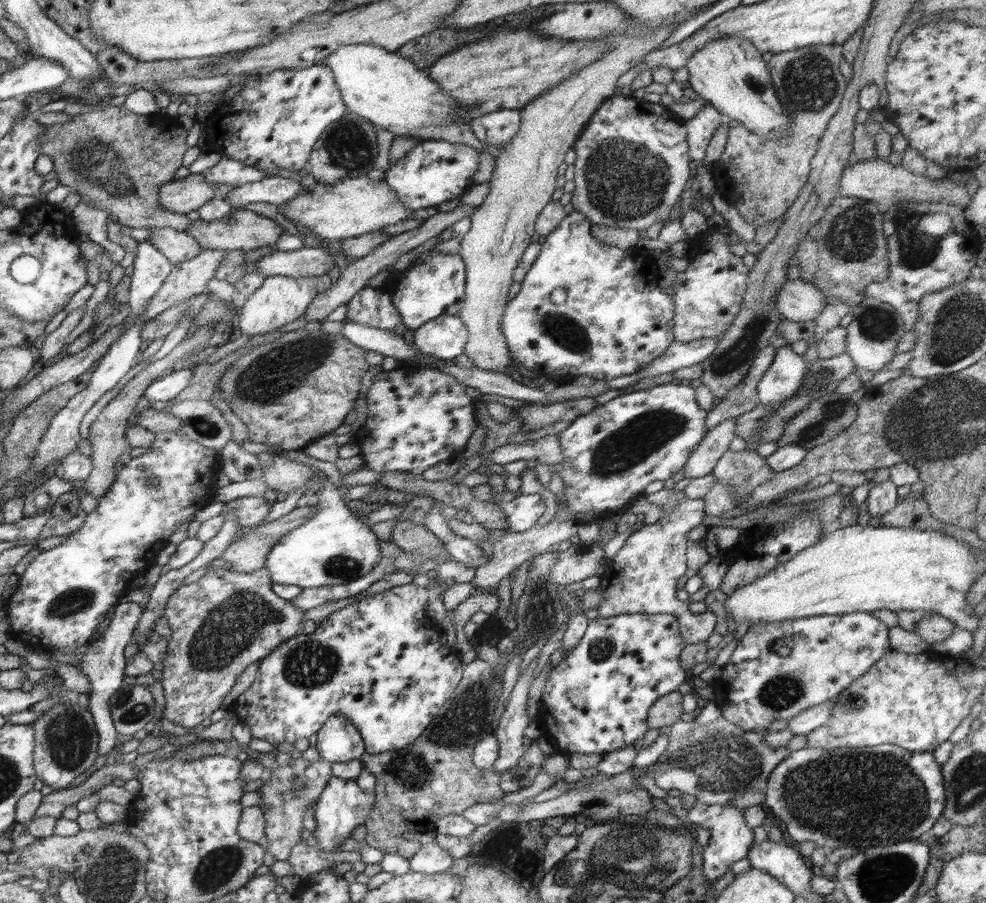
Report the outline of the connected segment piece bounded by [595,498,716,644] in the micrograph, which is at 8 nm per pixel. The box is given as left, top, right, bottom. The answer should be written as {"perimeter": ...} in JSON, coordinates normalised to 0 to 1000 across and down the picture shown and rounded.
{"perimeter":[[[714,553],[691,554],[687,561],[680,567],[673,567],[672,573],[662,580],[650,580],[646,584],[627,612],[617,620],[617,627],[609,638],[606,654],[613,659],[613,666],[603,673],[611,684],[627,682],[633,679],[655,679],[655,680],[681,680],[686,682],[690,692],[690,700],[696,713],[706,713],[714,711],[724,700],[726,695],[726,680],[715,678],[704,680],[698,674],[699,667],[692,667],[687,662],[686,651],[688,641],[694,638],[696,628],[696,602],[698,602],[697,591],[714,576],[715,556]]]}

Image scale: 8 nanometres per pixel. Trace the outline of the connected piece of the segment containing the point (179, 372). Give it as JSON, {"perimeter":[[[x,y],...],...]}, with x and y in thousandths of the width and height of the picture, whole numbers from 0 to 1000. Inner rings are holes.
{"perimeter":[[[197,408],[178,409],[172,415],[154,423],[146,434],[146,440],[151,443],[152,447],[174,443],[193,427],[197,413]]]}

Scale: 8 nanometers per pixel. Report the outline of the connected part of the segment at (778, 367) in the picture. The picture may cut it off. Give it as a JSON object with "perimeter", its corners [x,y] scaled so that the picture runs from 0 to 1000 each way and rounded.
{"perimeter":[[[799,381],[787,386],[783,405],[768,427],[770,446],[777,449],[780,457],[786,455],[789,449],[811,432],[819,405],[818,399],[804,390]]]}

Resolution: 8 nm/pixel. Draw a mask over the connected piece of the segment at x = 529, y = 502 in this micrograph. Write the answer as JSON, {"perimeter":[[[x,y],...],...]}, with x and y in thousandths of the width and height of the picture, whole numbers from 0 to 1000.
{"perimeter":[[[528,547],[521,550],[521,554],[507,557],[507,563],[513,570],[515,587],[531,589],[544,581],[546,574],[552,569],[554,559],[546,547]]]}

